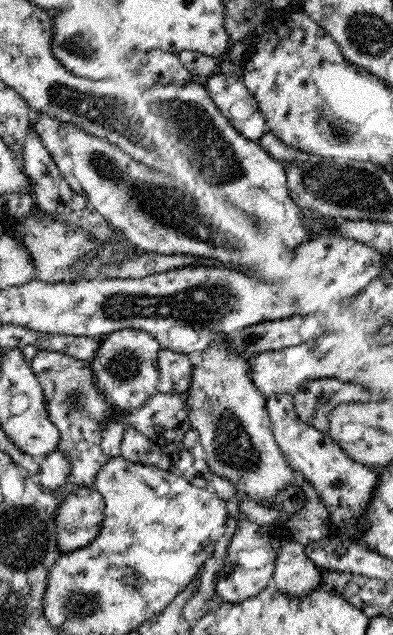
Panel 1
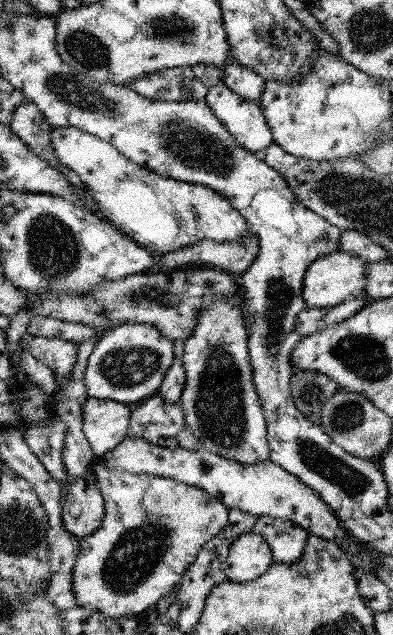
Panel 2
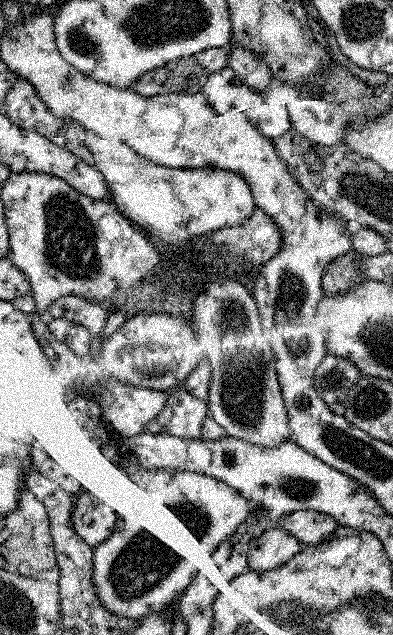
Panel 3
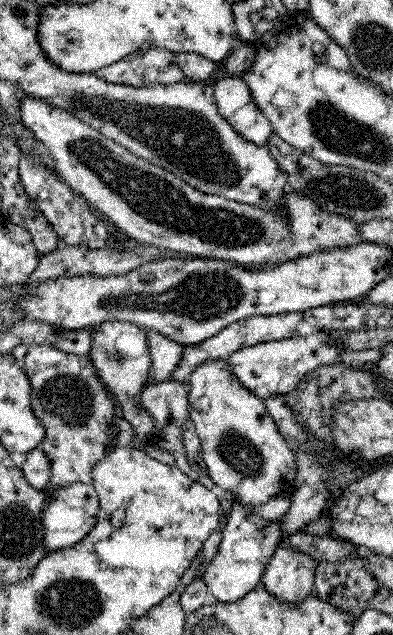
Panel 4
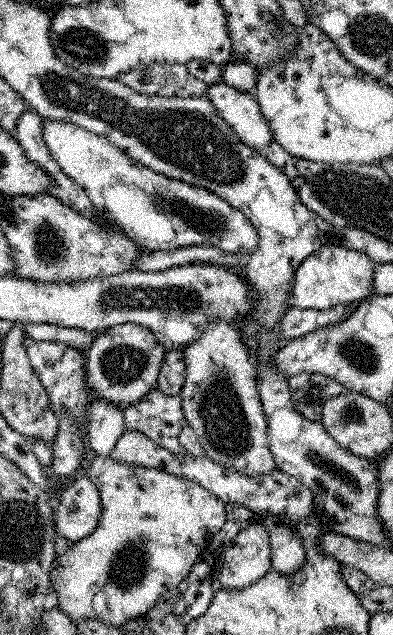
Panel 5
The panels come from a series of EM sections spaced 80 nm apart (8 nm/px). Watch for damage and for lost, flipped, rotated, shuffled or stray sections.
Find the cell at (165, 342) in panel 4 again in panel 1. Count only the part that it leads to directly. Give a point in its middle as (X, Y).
(176, 370)

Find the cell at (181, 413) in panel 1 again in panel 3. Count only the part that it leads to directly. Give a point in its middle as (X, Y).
(183, 413)

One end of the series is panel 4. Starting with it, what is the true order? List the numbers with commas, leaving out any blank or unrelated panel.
4, 1, 5, 2, 3

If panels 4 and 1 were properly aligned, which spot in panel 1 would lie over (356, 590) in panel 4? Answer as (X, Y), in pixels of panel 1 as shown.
(361, 596)

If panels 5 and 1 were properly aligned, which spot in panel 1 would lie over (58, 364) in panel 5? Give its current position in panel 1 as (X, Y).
(63, 370)

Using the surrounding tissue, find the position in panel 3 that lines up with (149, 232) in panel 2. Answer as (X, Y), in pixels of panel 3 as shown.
(159, 226)

